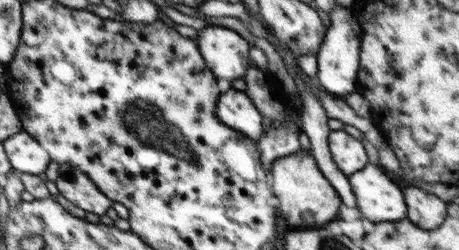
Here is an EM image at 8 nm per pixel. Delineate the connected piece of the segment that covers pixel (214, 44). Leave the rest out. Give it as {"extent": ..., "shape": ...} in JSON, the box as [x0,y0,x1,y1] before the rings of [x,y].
{"extent":[197,26,252,80],"shape":[[[206,26],[199,31],[197,41],[205,63],[217,80],[241,79],[251,66],[252,45],[229,27]]]}

